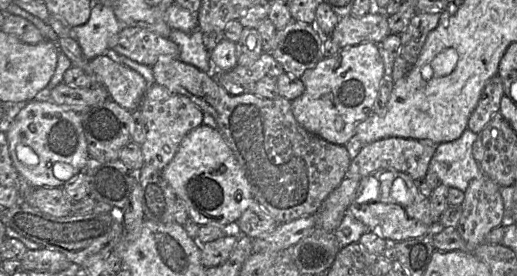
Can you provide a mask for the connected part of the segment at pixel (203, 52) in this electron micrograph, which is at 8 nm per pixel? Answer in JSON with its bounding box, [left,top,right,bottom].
[168,29,211,77]

